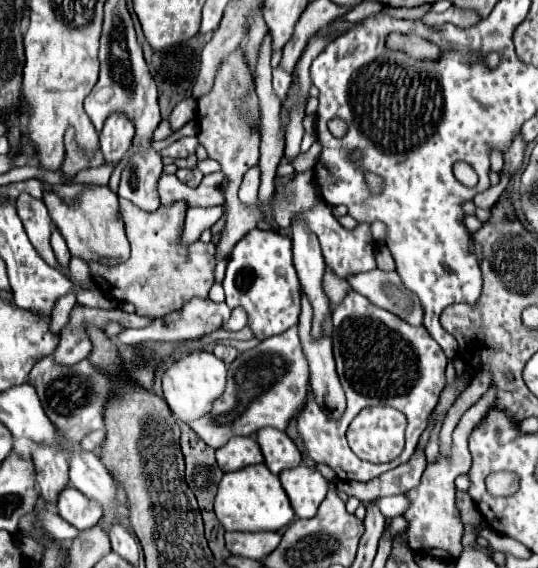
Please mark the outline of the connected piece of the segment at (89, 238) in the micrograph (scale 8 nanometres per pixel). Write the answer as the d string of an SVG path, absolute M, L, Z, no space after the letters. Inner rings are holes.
M91 186L71 202L61 200L53 192L47 192L43 202L49 208L55 228L65 238L71 256L77 256L85 262L99 262L107 266L125 262L129 258L129 242L125 238L117 194L113 194L109 186Z

